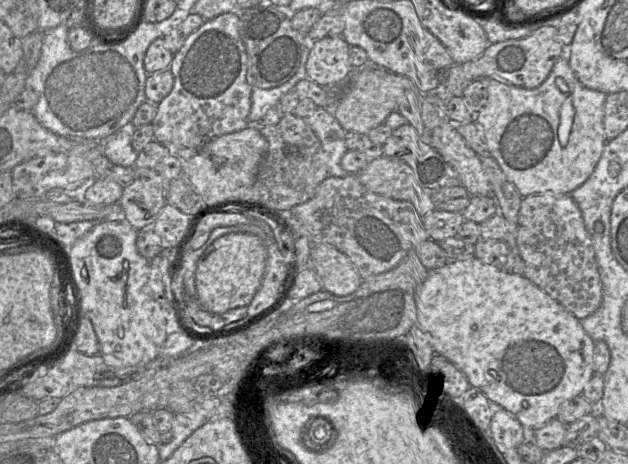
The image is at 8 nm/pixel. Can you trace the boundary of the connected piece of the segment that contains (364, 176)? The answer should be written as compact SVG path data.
M383 156L371 159L356 177L374 194L410 202L420 217L436 209L431 194L421 188L412 169L402 161Z

